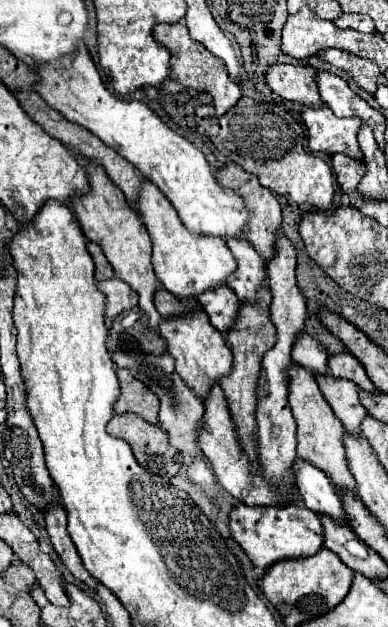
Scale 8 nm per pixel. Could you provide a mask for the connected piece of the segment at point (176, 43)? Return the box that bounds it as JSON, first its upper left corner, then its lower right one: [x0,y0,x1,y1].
[152,23,240,115]

